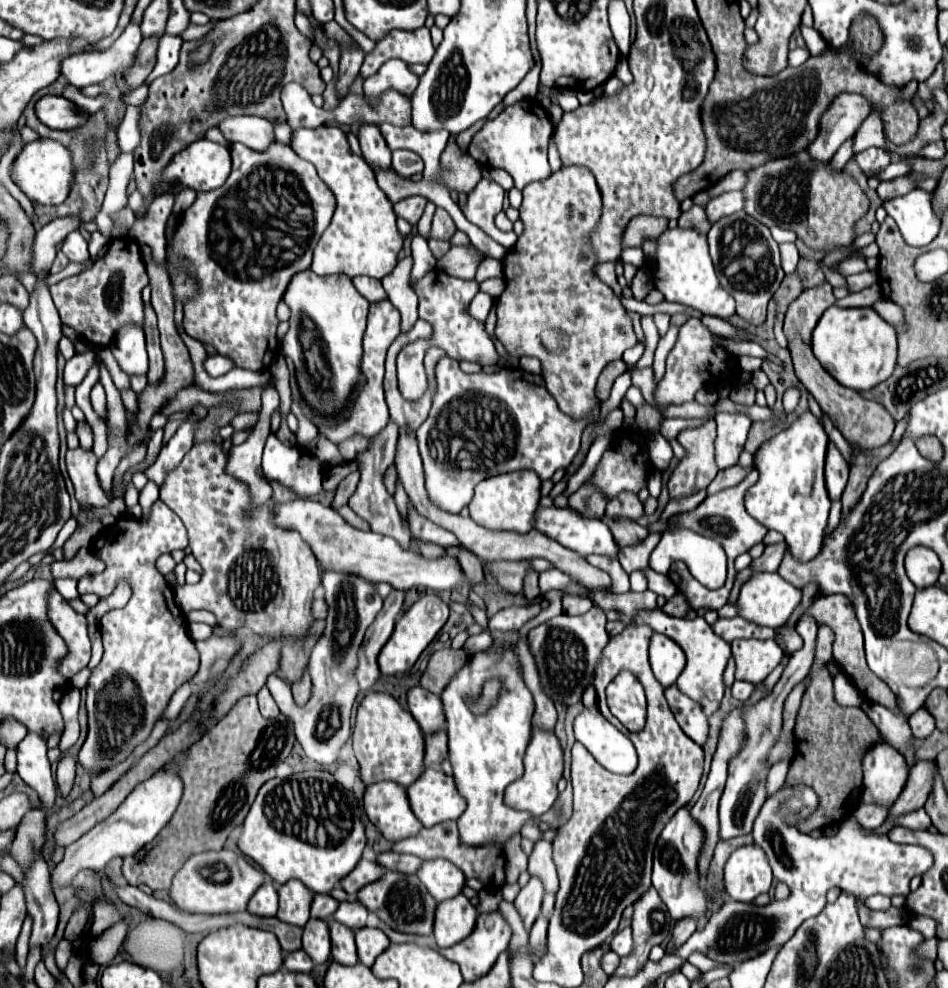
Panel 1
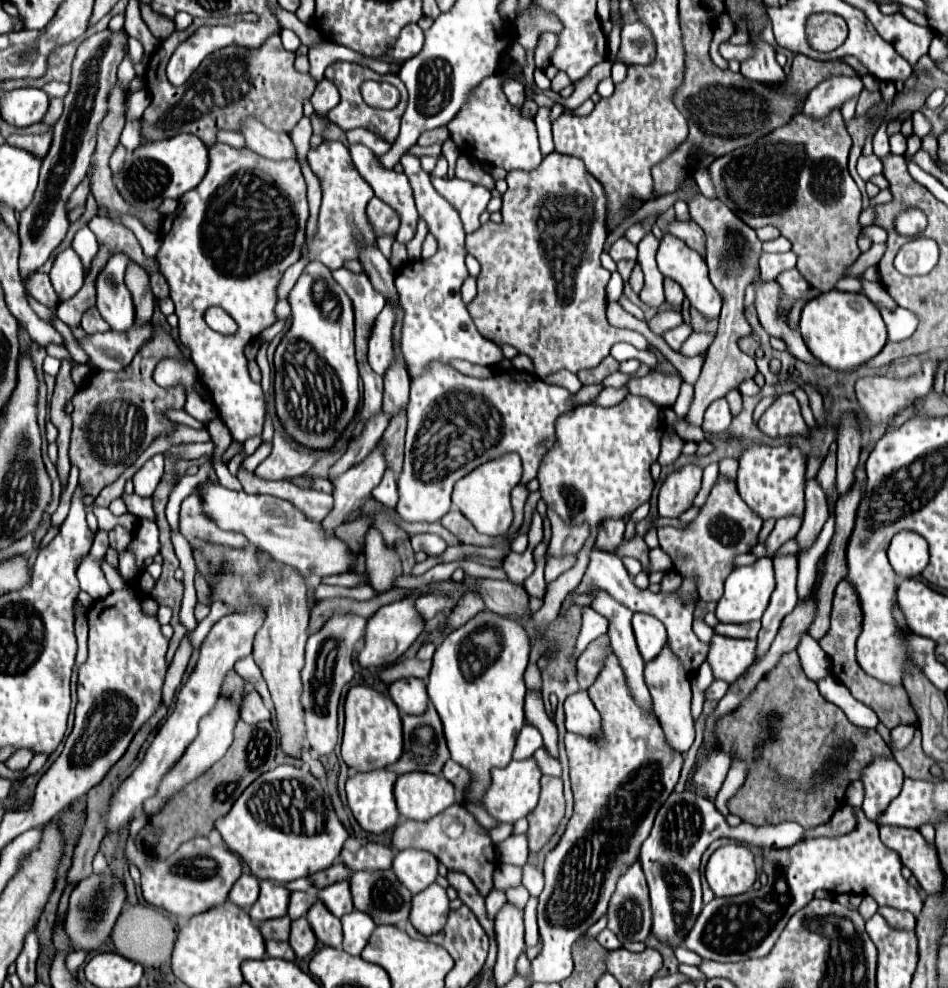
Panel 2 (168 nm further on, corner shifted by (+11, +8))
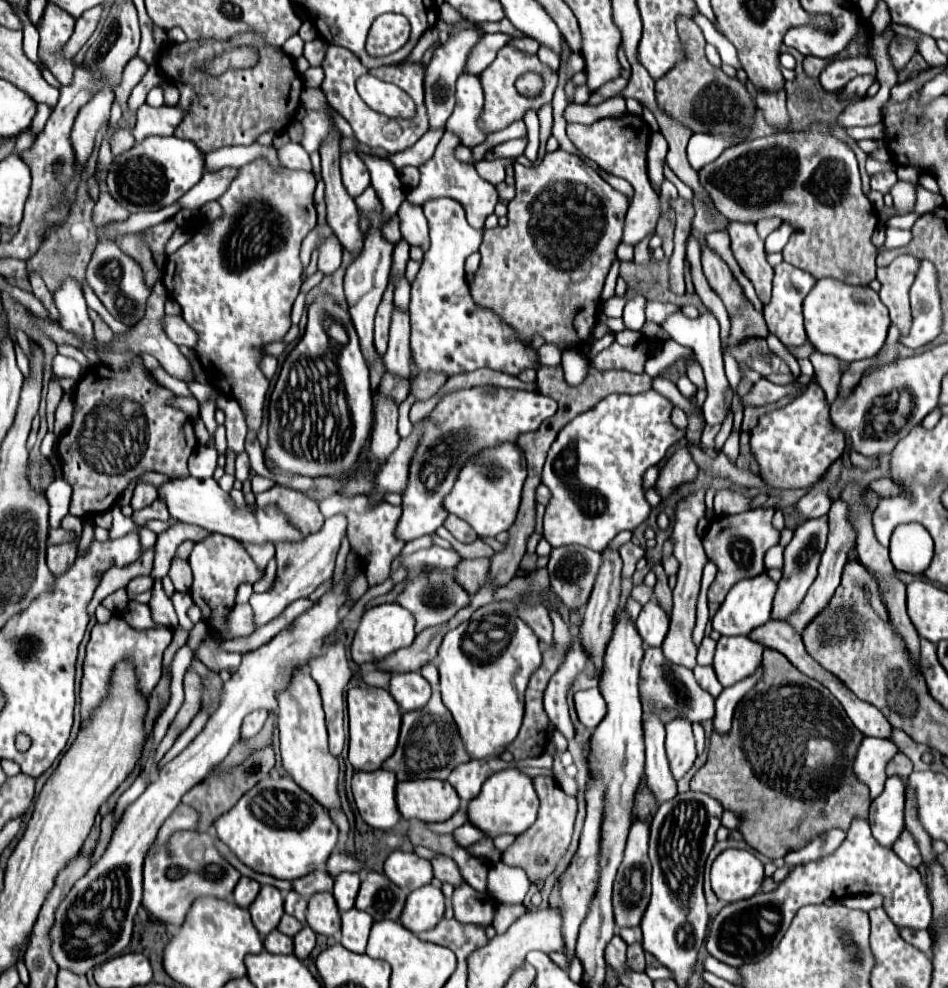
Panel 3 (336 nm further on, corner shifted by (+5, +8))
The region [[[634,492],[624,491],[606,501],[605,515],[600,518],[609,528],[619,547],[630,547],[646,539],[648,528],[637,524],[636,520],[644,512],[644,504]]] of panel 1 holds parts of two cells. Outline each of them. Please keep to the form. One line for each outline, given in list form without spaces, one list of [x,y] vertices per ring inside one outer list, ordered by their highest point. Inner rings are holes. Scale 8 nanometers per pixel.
[[[624,491],[606,501],[605,515],[612,518],[638,520],[644,512],[644,504],[634,492]]]
[[[604,515],[600,520],[607,525],[619,547],[630,547],[640,543],[649,534],[648,528],[640,526],[640,524],[631,519],[612,518]]]

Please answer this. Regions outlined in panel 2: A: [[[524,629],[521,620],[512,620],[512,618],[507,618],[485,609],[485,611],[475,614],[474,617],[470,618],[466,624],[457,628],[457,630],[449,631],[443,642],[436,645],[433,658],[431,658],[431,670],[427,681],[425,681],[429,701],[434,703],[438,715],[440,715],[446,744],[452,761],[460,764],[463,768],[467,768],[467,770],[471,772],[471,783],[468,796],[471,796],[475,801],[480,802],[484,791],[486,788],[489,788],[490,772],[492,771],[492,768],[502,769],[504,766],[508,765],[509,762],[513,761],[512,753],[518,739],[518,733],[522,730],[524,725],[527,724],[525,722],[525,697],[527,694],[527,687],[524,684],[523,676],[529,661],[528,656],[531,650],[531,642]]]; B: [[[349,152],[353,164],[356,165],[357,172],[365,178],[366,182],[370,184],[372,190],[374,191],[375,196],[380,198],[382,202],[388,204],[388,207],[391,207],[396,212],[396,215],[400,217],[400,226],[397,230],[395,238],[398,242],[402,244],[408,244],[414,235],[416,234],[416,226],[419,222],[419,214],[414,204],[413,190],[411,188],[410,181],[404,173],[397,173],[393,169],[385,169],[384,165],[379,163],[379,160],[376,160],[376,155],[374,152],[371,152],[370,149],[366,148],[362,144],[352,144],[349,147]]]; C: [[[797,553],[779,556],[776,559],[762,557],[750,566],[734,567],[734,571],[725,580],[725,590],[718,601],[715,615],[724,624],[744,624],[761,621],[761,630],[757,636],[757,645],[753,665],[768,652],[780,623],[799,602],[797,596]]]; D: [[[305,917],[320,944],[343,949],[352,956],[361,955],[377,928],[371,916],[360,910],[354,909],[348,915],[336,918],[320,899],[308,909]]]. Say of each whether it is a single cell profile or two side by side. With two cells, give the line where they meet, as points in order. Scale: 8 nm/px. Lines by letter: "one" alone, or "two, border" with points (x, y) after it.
A: one
B: one
C: two, border (773, 559), (775, 586), (761, 620)
D: two, border (340, 919), (342, 934), (342, 948)

